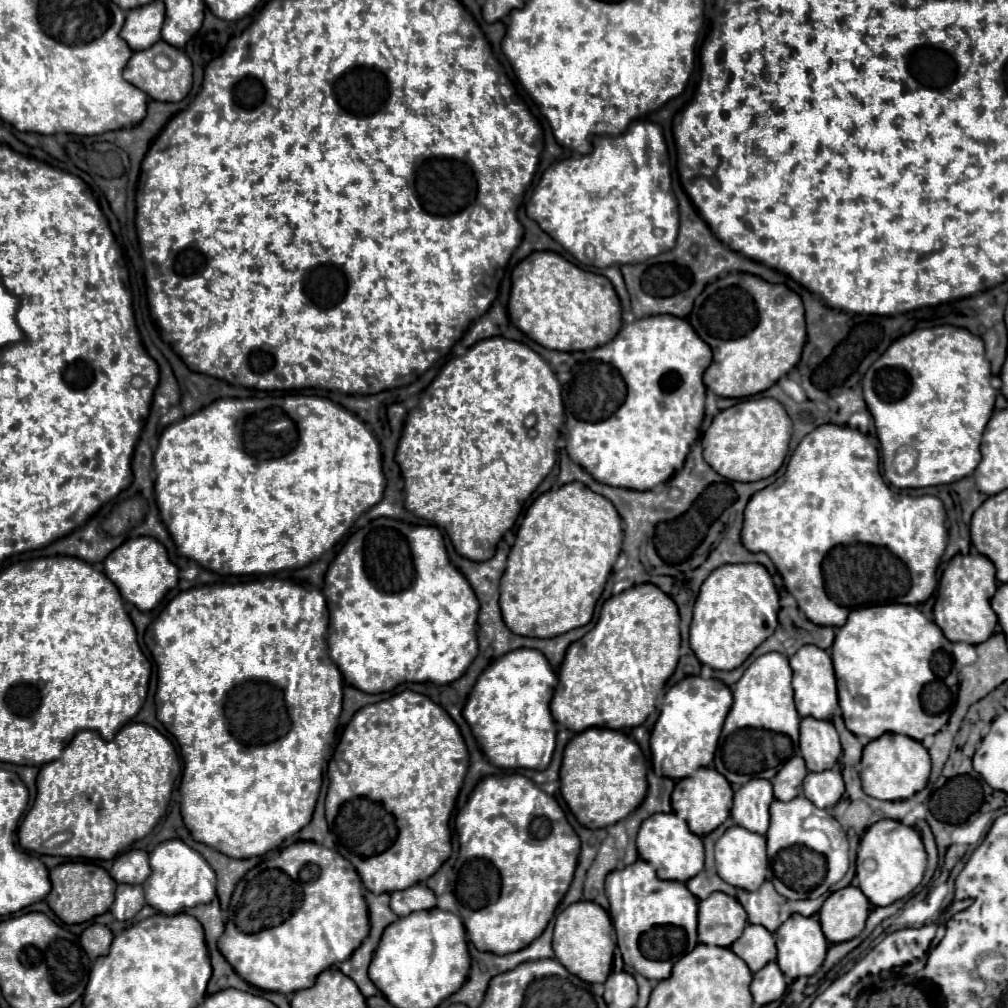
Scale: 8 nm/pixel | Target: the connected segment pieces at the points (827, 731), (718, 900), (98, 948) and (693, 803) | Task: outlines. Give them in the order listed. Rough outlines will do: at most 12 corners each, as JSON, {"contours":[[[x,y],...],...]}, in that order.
{"contours":[[[802,718],[800,752],[810,772],[834,768],[842,748],[830,720]],[[714,892],[698,904],[698,940],[730,946],[748,924],[742,904]],[[92,924],[80,934],[90,960],[108,954],[112,932]],[[716,768],[676,782],[672,808],[706,836],[730,816],[730,782]]]}

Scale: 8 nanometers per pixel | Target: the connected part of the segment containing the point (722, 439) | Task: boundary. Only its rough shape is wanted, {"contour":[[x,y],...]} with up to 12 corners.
{"contour":[[774,398],[722,410],[702,436],[724,478],[780,470],[792,420]]}

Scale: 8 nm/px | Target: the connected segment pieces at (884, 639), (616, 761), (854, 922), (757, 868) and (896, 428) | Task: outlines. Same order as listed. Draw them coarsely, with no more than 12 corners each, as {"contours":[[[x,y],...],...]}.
{"contours":[[[916,606],[857,608],[832,662],[846,728],[922,740],[952,644]],[[588,728],[560,784],[582,826],[626,818],[648,790],[630,736]],[[860,888],[832,892],[820,910],[830,944],[864,930],[870,902]],[[730,826],[714,846],[724,882],[758,890],[766,838]],[[912,330],[862,378],[895,488],[970,476],[996,390],[980,336]]]}

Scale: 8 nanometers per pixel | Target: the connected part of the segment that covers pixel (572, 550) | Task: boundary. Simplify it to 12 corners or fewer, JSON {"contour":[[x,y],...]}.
{"contour":[[582,482],[526,510],[500,580],[520,636],[592,620],[622,548]]}

